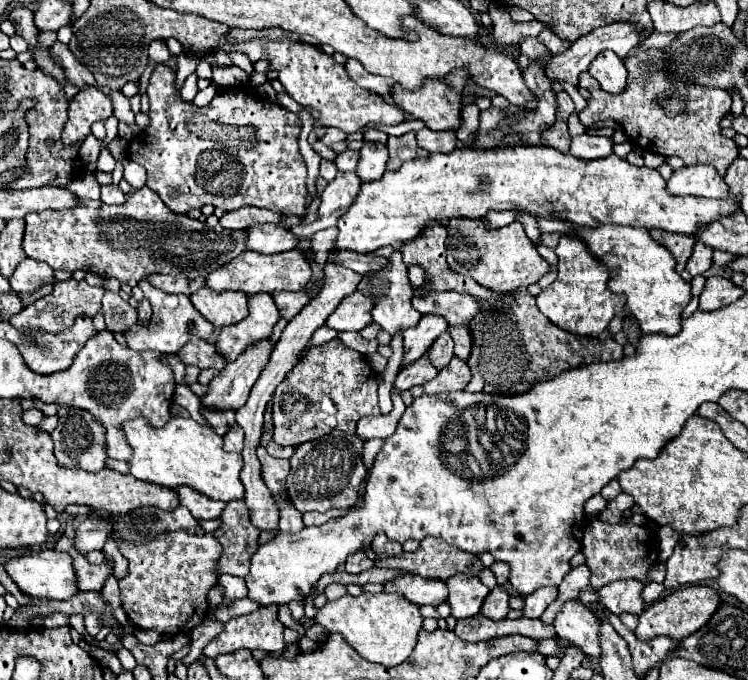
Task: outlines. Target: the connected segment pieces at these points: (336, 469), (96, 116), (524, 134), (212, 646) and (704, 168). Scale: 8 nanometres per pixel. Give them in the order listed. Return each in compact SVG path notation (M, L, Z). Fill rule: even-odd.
M333 430L327 436L299 444L291 456L291 468L285 482L285 492L281 492L301 514L305 512L327 512L331 508L351 508L359 494L359 484L365 476L365 466L361 462L363 442L357 434L345 434Z
M83 88L69 102L69 120L63 130L63 144L75 146L83 144L83 140L91 134L91 124L97 120L107 120L113 114L111 100L101 94L97 88Z
M553 90L545 92L539 102L531 100L525 106L509 106L507 110L497 110L497 108L491 106L489 110L481 112L481 126L479 126L477 140L475 140L473 148L495 148L499 144L499 140L503 136L509 136L509 134L521 136L521 140L523 140L521 144L525 144L525 146L539 144L541 132L555 122L555 118L553 118L555 112L557 112L557 100L555 100L555 92Z
M277 606L259 608L247 616L233 618L223 626L223 630L203 648L205 658L217 658L219 654L229 654L241 648L277 652L285 646L283 624L277 618Z
M713 164L683 166L667 180L667 192L675 196L703 196L703 198L727 198L729 188L713 168Z

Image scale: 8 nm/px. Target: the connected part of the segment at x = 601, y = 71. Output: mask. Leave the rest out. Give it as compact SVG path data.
M601 52L589 66L589 74L601 84L605 92L619 94L627 84L627 70L621 58L613 56L613 52Z

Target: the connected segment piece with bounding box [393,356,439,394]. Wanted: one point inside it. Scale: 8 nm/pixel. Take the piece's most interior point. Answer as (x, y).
(416, 375)

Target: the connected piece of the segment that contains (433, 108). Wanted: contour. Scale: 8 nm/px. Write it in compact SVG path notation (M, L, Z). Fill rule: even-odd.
M455 70L449 80L451 80L449 86L441 80L427 80L423 88L413 90L413 92L409 92L401 86L395 86L393 88L393 100L405 112L409 112L417 120L421 120L431 130L457 130L461 124L461 90L463 90L467 78L465 78L463 70Z

